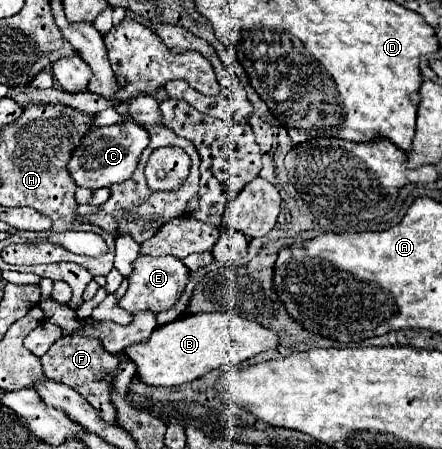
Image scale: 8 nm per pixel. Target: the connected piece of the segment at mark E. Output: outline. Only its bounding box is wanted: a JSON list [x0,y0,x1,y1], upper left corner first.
[119,254,189,314]

